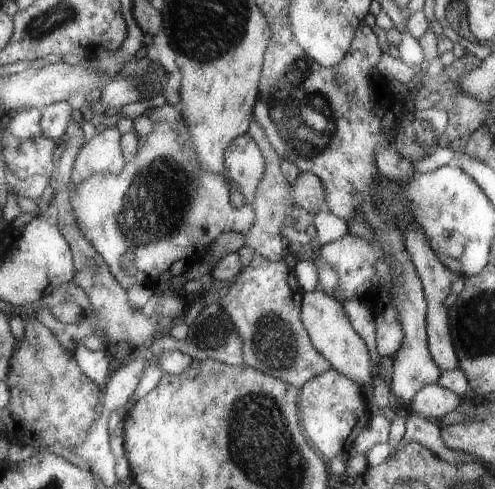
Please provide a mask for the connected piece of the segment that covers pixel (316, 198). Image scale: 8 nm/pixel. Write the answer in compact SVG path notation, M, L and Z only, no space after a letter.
M300 172L296 181L290 185L292 188L292 199L296 206L300 206L308 212L313 212L313 214L317 214L321 209L327 208L325 187L316 174Z

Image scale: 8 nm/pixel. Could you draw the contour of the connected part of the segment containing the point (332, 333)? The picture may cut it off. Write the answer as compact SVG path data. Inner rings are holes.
M323 289L306 291L302 300L302 321L315 348L331 361L332 367L371 395L370 380L373 377L370 375L370 355L365 341L354 331L343 310L343 302Z

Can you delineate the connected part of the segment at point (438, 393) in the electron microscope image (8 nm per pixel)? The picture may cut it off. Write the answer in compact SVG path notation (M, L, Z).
M436 382L423 386L411 401L411 410L427 420L437 422L444 414L456 410L460 396L441 388Z

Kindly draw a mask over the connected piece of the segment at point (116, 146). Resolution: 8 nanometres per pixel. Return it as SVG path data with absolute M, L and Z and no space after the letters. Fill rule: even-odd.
M101 128L79 151L72 170L72 182L81 184L95 173L109 173L117 176L126 167L122 153L121 132L115 128Z

